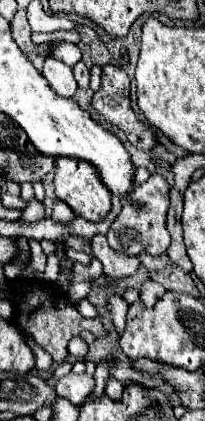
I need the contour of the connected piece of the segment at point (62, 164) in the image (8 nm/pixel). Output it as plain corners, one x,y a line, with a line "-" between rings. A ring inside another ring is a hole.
57,159
55,195
87,221
101,221
111,211
109,191
93,175
93,167
81,159

